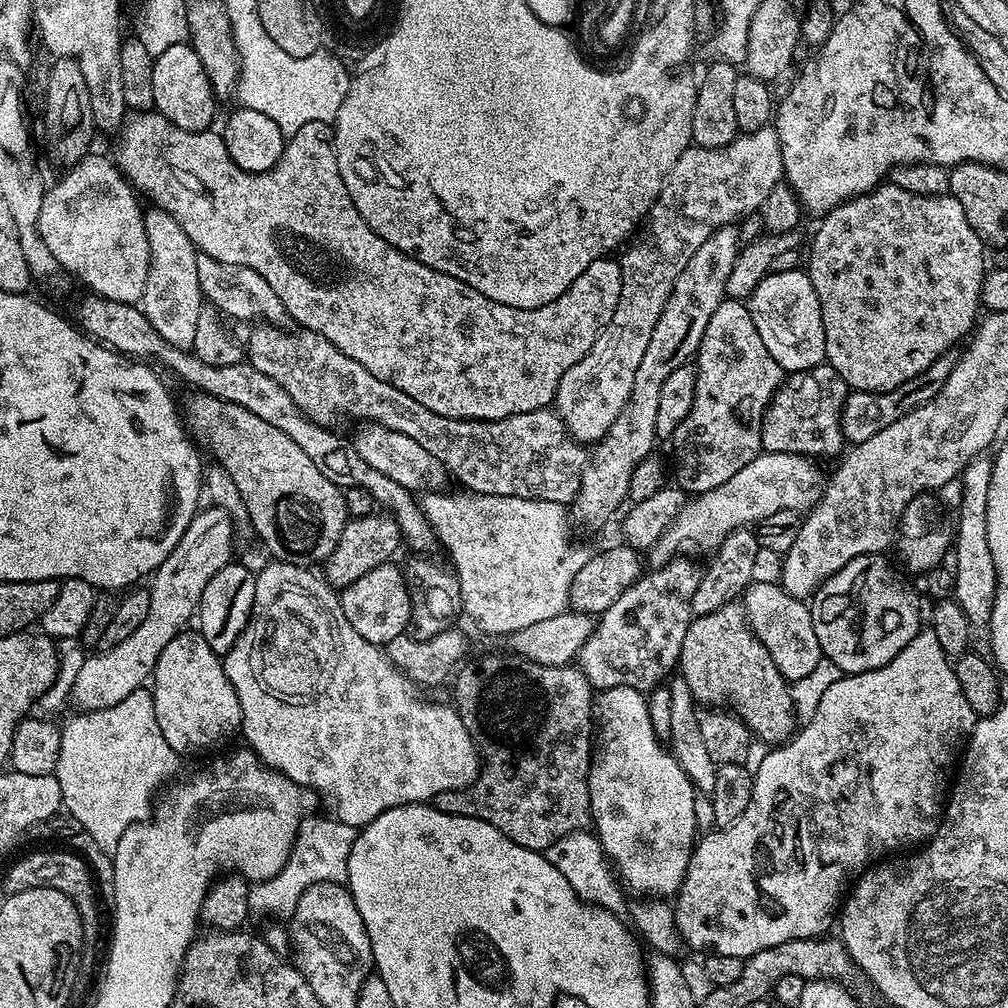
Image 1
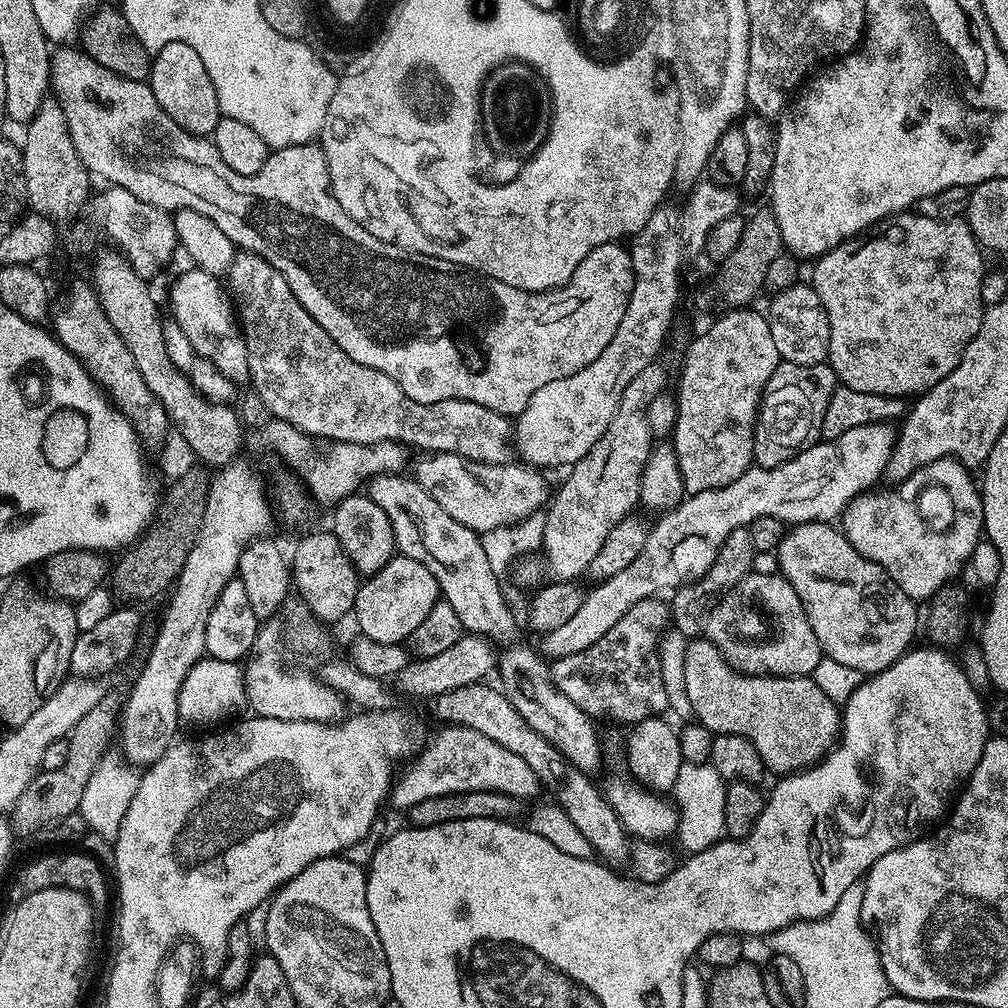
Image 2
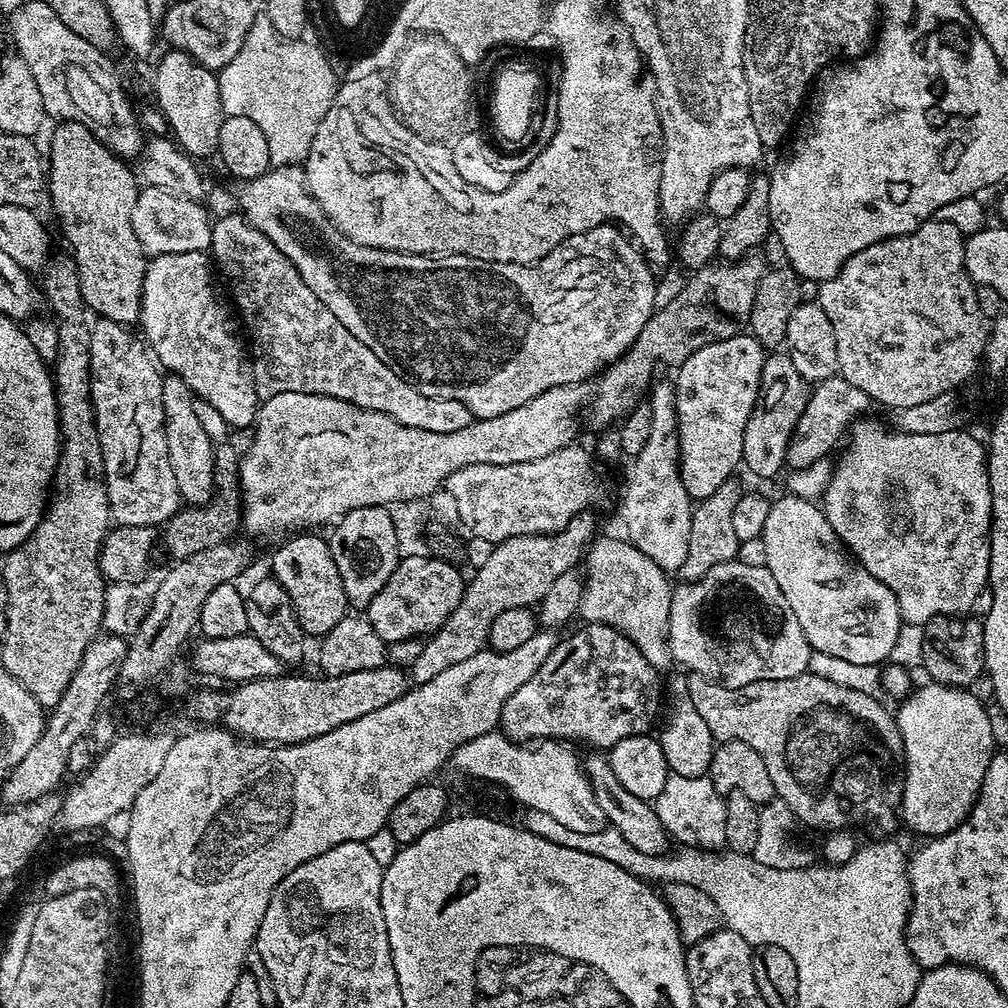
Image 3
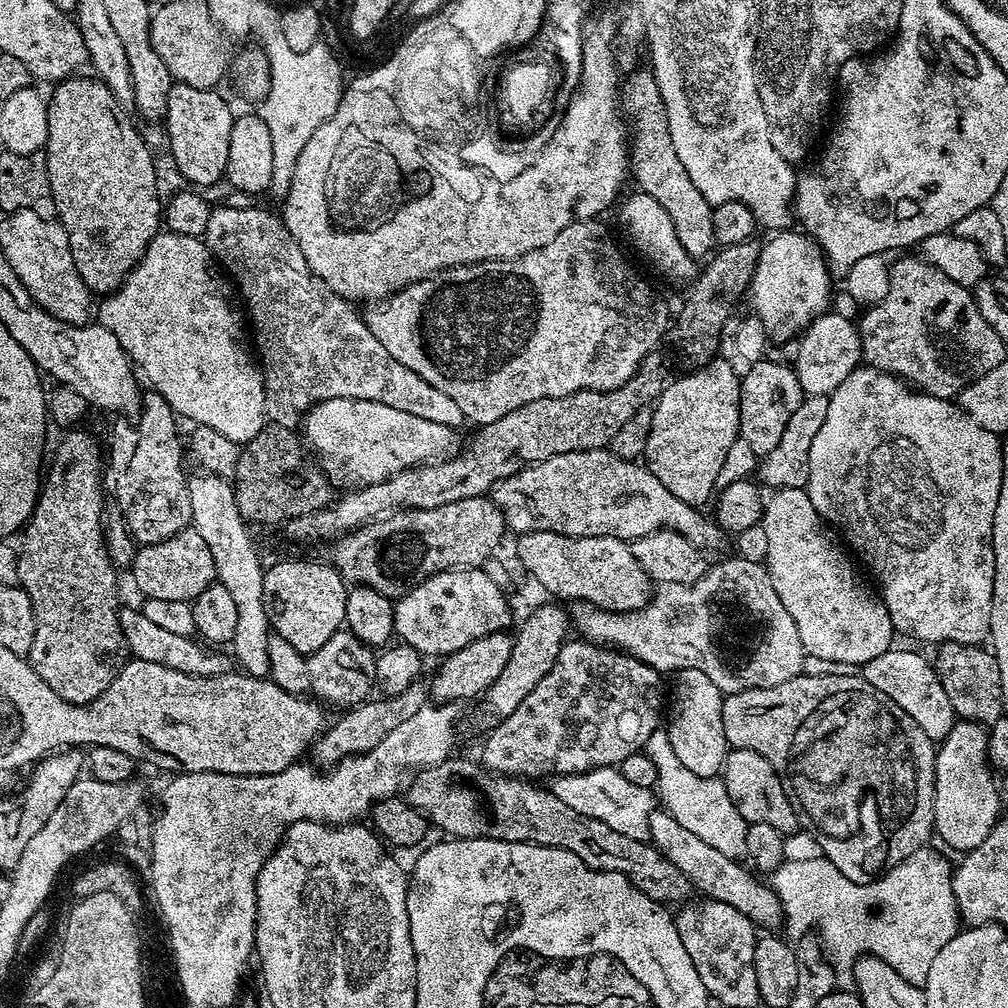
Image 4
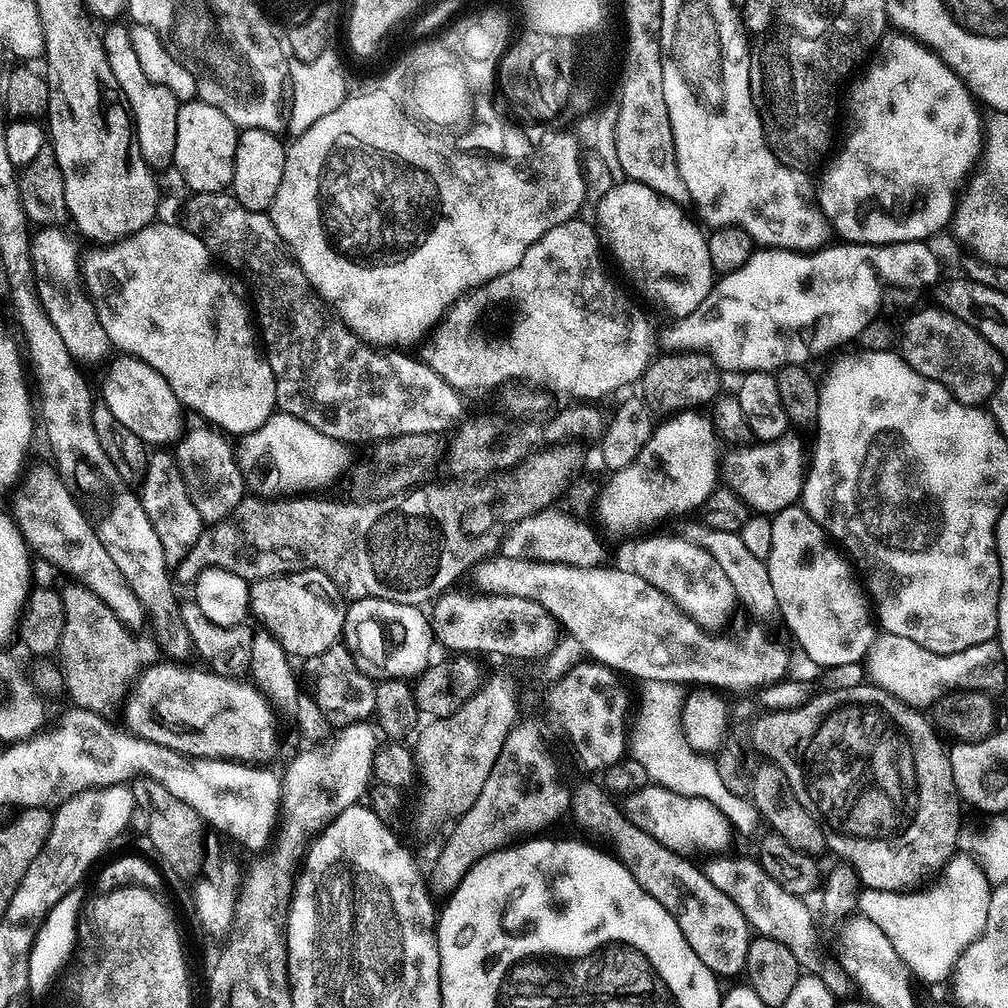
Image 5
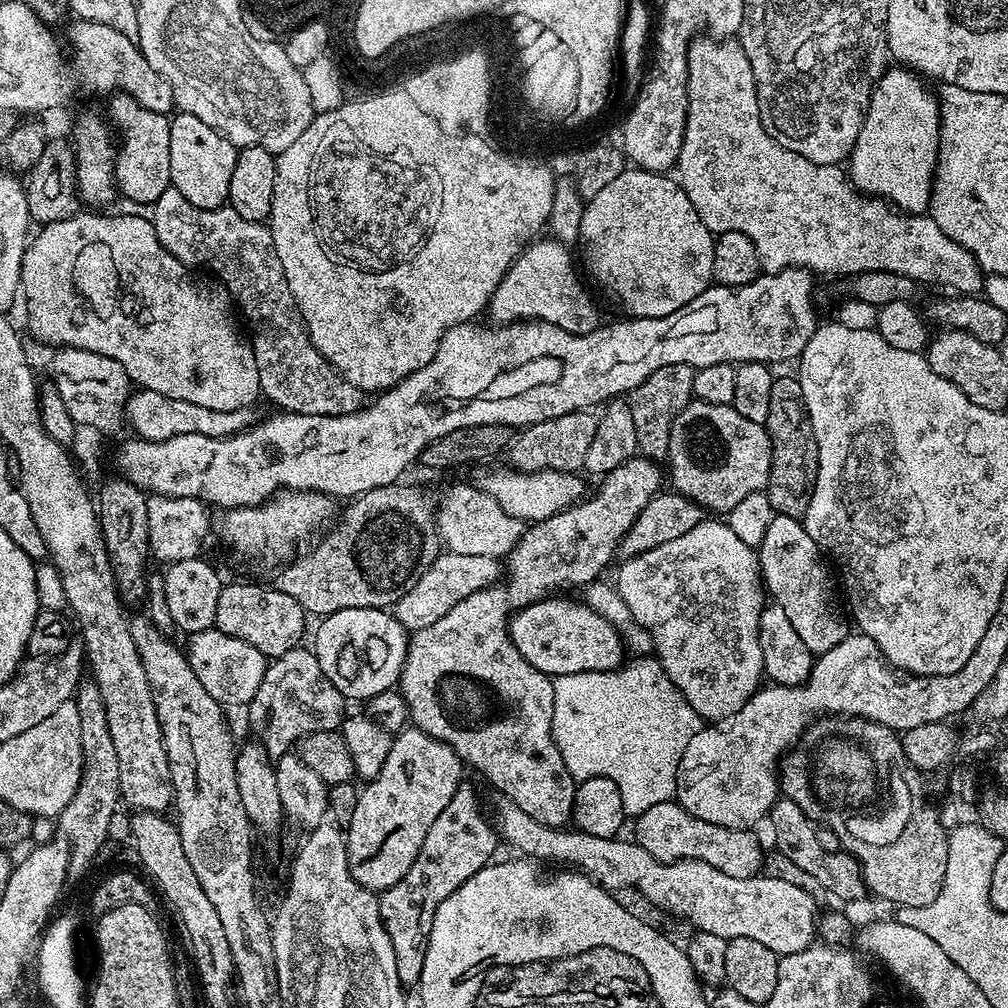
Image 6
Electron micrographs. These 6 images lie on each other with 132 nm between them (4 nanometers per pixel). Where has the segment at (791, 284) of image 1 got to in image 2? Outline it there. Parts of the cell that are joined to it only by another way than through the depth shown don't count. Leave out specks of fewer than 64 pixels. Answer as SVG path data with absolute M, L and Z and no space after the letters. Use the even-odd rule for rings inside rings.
M797 282L775 293L771 299L772 305L766 308L766 315L770 335L774 338L774 346L778 346L781 361L789 360L795 364L825 363L828 359L830 322L815 290L807 283Z

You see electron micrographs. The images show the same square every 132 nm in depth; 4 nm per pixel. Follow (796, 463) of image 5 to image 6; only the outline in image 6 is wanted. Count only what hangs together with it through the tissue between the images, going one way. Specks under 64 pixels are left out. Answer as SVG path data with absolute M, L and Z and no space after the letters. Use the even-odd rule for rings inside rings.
M693 398L676 415L670 426L666 472L672 475L671 487L709 513L727 514L734 506L738 506L738 502L742 502L742 498L746 498L746 494L765 491L771 465L772 439L768 436L767 427L750 422L750 418L742 418L742 414L738 414L731 404L715 404Z

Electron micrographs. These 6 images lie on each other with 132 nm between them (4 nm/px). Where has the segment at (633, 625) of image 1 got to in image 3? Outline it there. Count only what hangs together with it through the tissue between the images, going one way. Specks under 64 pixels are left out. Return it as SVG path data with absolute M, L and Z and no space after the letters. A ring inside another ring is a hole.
M585 623L577 630L573 636L568 636L557 643L555 650L550 654L550 658L546 658L546 662L542 662L542 666L538 670L538 674L534 674L534 678L530 678L530 682L525 682L523 686L518 686L518 690L514 690L514 694L510 694L510 698L506 698L506 706L502 706L502 714L500 715L499 731L505 736L517 742L535 742L537 740L558 740L561 742L573 742L577 740L580 744L589 744L592 750L610 750L622 739L630 738L632 735L642 735L653 731L652 723L657 720L662 712L662 702L660 706L660 690L662 694L662 680L656 669L650 666L650 662L646 662L646 658L642 658L642 652L638 650L634 642L630 638L624 636L617 629L610 625Z

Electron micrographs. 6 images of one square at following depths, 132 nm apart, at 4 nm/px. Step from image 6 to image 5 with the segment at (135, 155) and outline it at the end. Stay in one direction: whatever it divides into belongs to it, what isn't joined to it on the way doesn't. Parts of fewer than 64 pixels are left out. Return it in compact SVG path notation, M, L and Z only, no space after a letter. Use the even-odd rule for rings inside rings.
M109 23L107 25L109 28L105 27L102 32L104 49L110 62L110 70L114 70L114 78L118 81L118 86L122 86L122 94L126 94L126 102L132 112L132 122L136 125L136 141L142 158L152 170L158 170L158 168L171 169L173 167L172 159L174 158L174 138L178 134L178 110L181 101L176 100L174 94L170 94L170 90L166 90L164 86L158 86L154 82L150 82L150 78L146 78L146 70L142 70L142 62L138 62L138 54L134 51L134 44L130 42L129 25L122 23Z

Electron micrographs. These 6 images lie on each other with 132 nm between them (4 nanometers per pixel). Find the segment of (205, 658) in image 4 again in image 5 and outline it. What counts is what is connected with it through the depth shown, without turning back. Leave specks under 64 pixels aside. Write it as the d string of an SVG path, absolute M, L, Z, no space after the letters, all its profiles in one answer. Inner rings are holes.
M49 466L40 468L37 472L25 471L22 484L23 482L24 492L13 498L10 515L16 522L16 528L24 536L24 543L46 563L61 568L66 575L85 584L97 596L95 599L105 604L124 623L125 628L137 630L136 628L142 627L146 618L144 607L127 585L122 571L114 566L113 559L106 554L98 540L93 521L86 515L74 492L64 485L56 468Z

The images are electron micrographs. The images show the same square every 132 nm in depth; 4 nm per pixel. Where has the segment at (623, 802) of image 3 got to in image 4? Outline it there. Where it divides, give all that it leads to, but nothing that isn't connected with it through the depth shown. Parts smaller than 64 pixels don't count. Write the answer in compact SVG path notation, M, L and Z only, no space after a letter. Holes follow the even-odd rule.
M657 810L648 820L648 832L654 847L676 866L693 887L708 896L711 901L733 905L743 916L752 923L762 926L774 926L783 919L783 908L780 900L769 885L759 884L759 880L737 861L728 859L718 850L706 846L700 838L694 838L688 830L678 826L673 816L663 810ZM762 925L762 926L761 926Z

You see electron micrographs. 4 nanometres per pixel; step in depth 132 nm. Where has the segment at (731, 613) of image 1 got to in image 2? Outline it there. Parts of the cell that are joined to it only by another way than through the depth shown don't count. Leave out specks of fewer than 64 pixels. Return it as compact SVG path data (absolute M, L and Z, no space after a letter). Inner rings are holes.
M703 638L689 639L686 646L686 695L690 698L693 717L701 725L704 725L715 735L745 736L746 739L754 744L754 749L758 750L764 767L769 773L791 774L793 772L802 772L805 768L810 768L812 765L820 763L832 751L842 731L842 712L838 707L837 701L826 698L826 694L822 694L822 690L818 690L818 686L813 682L811 676L748 676L744 672L739 672L737 668L732 668L728 665L718 649L709 640Z

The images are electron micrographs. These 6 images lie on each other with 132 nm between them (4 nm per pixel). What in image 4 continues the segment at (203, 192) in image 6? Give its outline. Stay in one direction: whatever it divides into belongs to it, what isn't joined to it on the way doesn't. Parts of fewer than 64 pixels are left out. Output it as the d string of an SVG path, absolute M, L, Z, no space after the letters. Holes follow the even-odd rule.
M173 83L168 95L168 109L162 121L168 127L168 148L176 168L197 189L208 188L225 179L230 158L230 130L234 111L211 88L195 88Z

